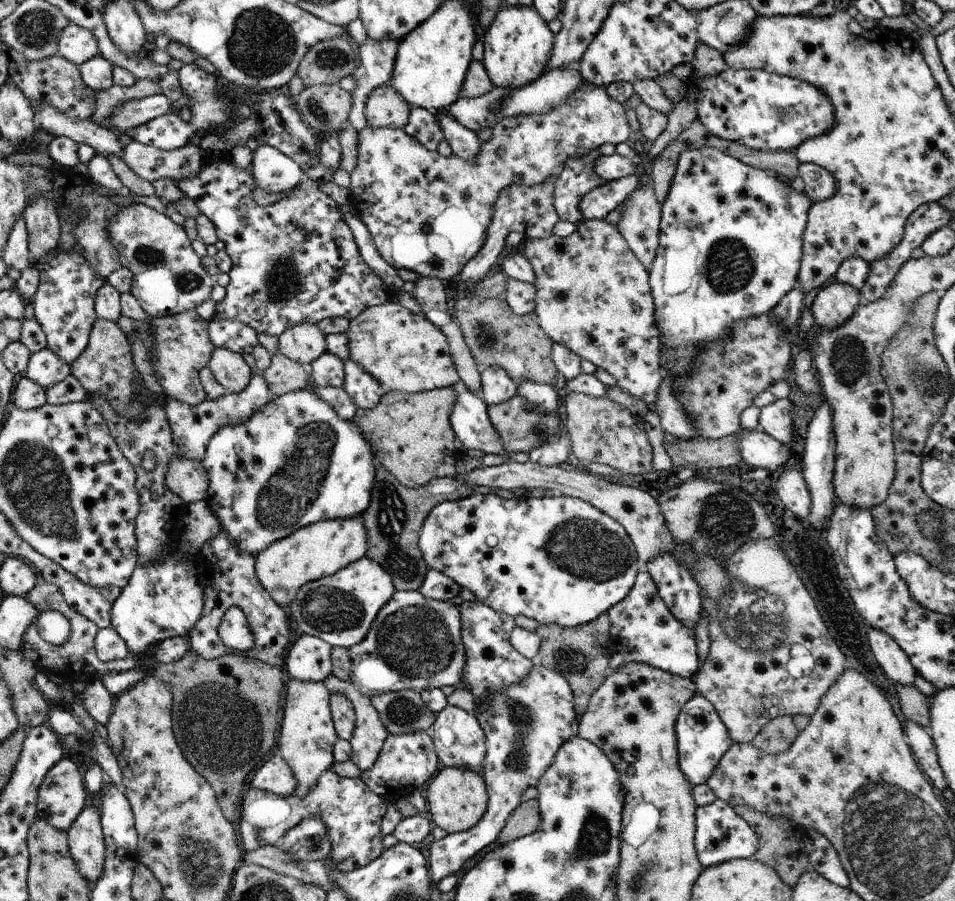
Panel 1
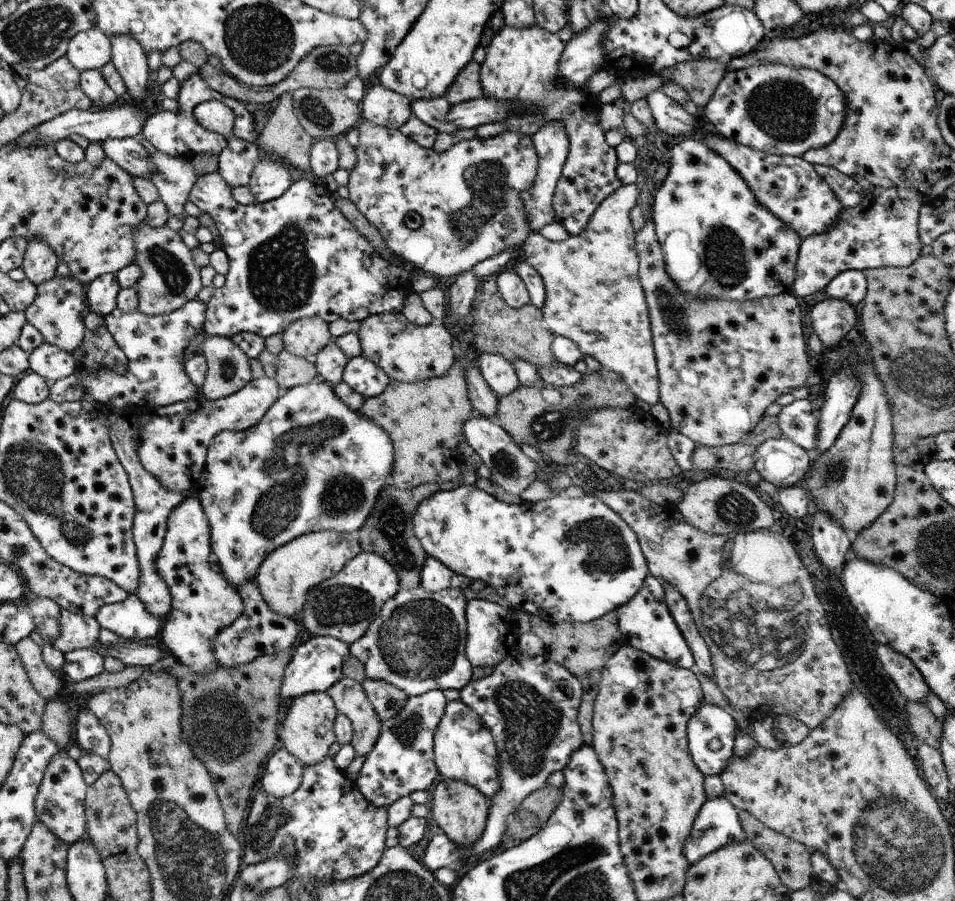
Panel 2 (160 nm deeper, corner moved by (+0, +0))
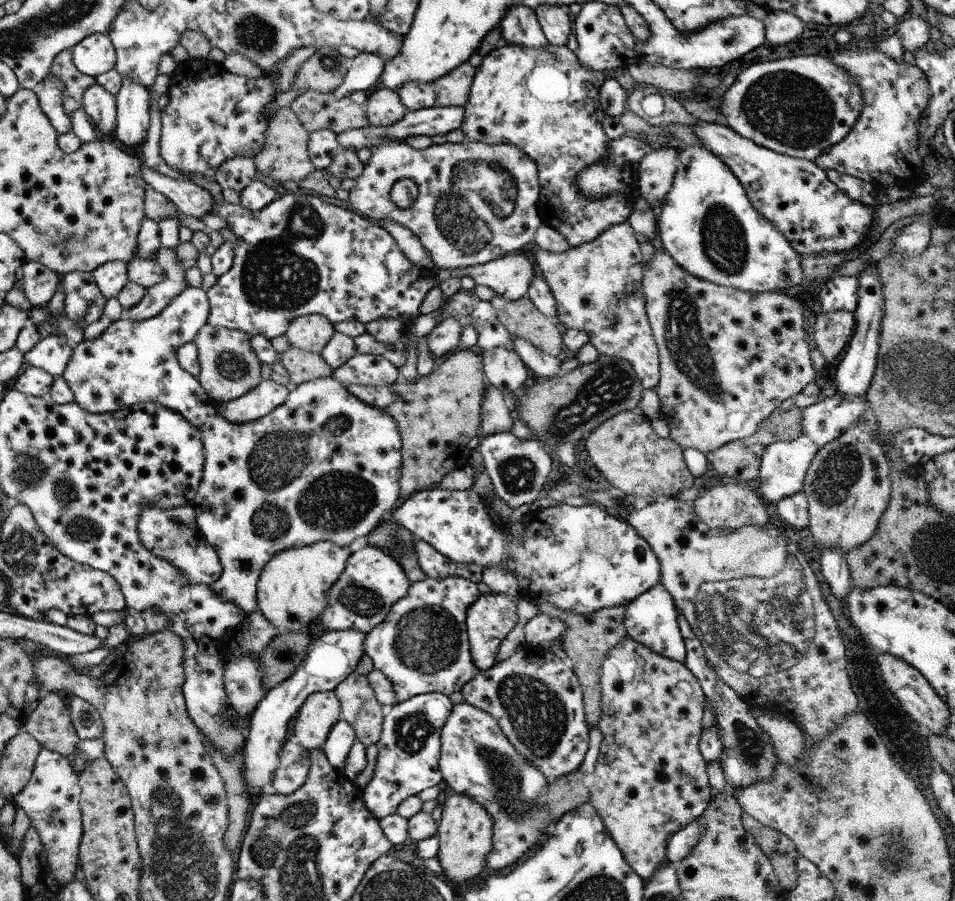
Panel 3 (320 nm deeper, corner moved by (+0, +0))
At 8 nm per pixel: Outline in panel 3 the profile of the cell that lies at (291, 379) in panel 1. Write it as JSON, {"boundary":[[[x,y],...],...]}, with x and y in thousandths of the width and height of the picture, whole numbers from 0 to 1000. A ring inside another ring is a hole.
{"boundary":[[[304,385],[294,393],[294,404],[299,408],[304,424],[309,427],[335,420],[349,418],[350,412],[336,393],[327,393],[320,388]]]}

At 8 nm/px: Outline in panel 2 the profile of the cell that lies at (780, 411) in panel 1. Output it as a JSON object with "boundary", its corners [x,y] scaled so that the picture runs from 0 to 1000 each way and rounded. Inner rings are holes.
{"boundary":[[[834,443],[820,451],[814,466],[820,485],[844,501],[852,502],[857,494],[858,459],[852,457],[848,444]]]}

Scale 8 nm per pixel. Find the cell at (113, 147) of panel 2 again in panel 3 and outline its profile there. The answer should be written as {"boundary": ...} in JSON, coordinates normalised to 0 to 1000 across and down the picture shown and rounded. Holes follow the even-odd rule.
{"boundary":[[[148,173],[147,180],[149,180],[151,202],[154,202],[154,205],[163,213],[172,215],[184,229],[187,238],[209,243],[209,240],[220,236],[224,222],[218,211],[206,206],[201,201],[172,195],[163,191],[159,184],[155,186]]]}

